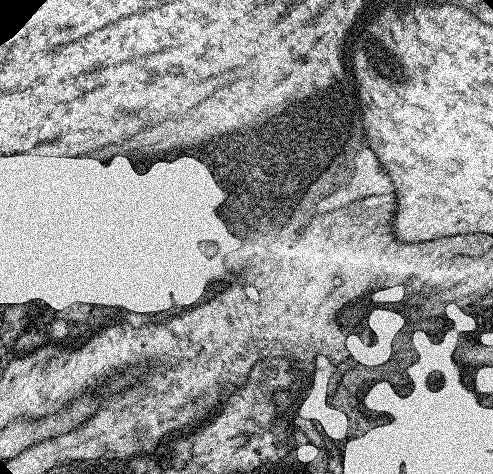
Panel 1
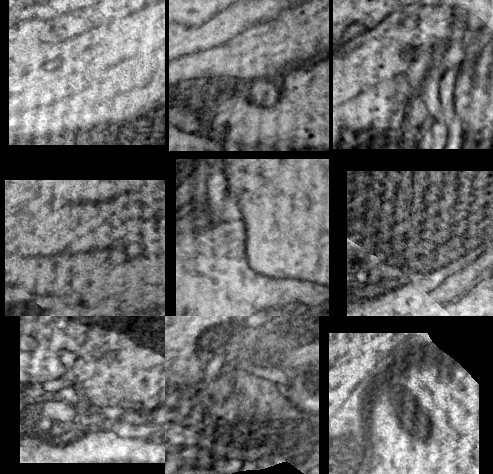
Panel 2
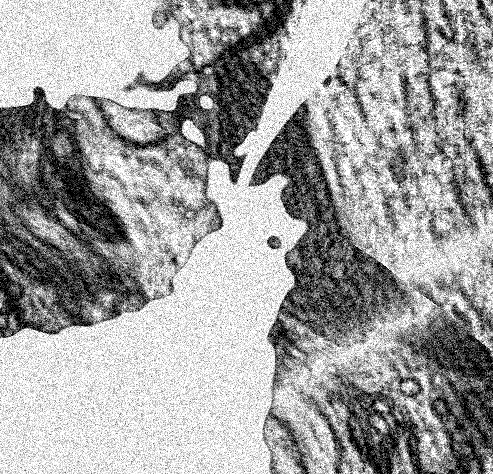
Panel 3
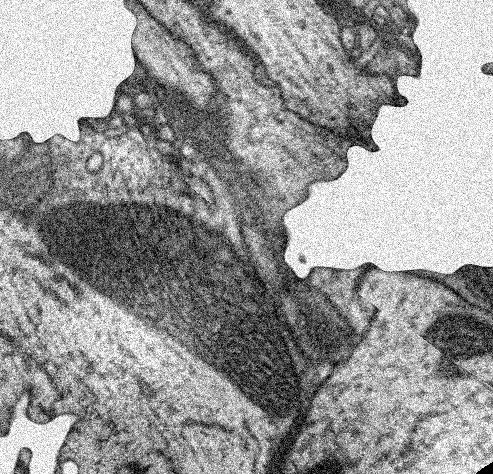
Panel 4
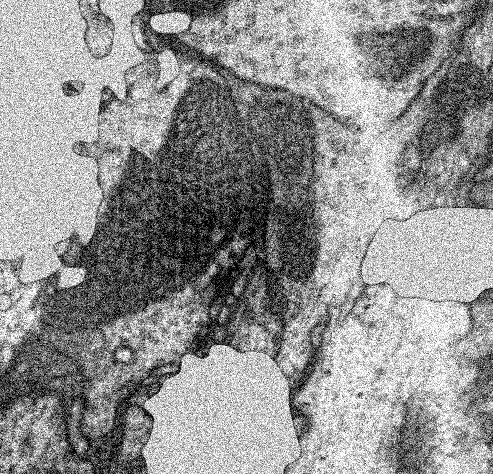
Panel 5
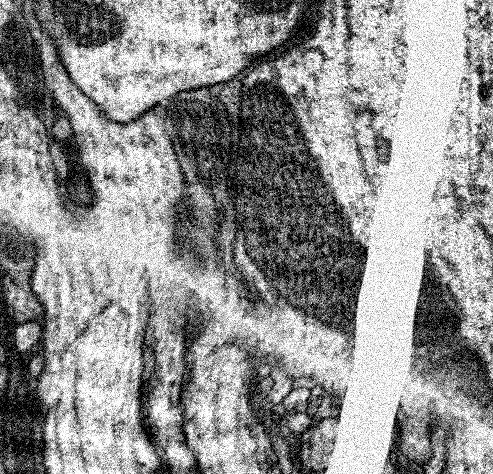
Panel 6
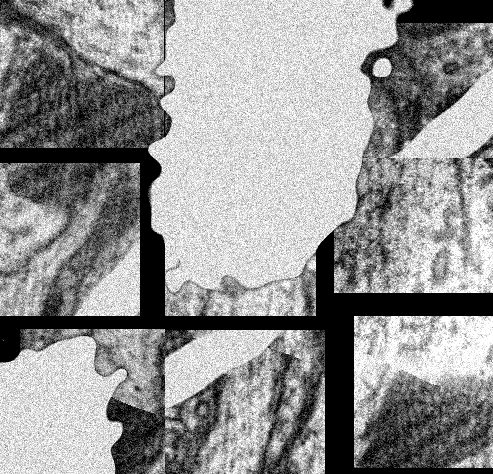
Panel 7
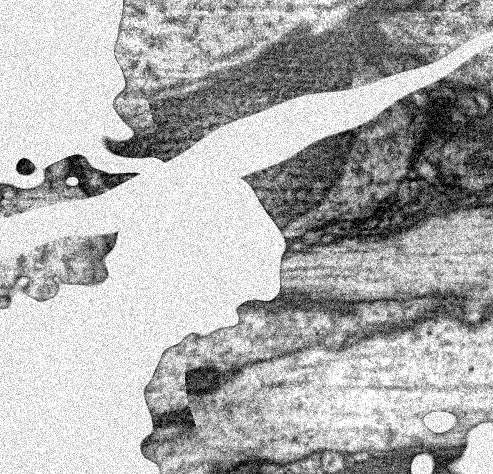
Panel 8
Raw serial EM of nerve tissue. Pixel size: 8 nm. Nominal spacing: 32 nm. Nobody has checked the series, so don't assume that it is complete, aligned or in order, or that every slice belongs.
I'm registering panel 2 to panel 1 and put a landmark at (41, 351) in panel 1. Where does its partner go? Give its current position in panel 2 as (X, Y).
(26, 437)

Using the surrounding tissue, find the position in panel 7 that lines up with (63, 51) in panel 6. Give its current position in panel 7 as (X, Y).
(71, 210)

